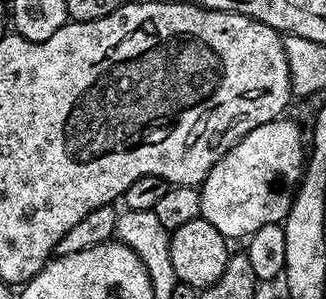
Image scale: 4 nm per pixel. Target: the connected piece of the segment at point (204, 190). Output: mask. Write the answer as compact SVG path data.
M287 119L270 120L257 130L249 130L204 178L199 188L201 217L224 238L250 238L261 226L278 224L286 218L305 163L304 129L302 132Z

